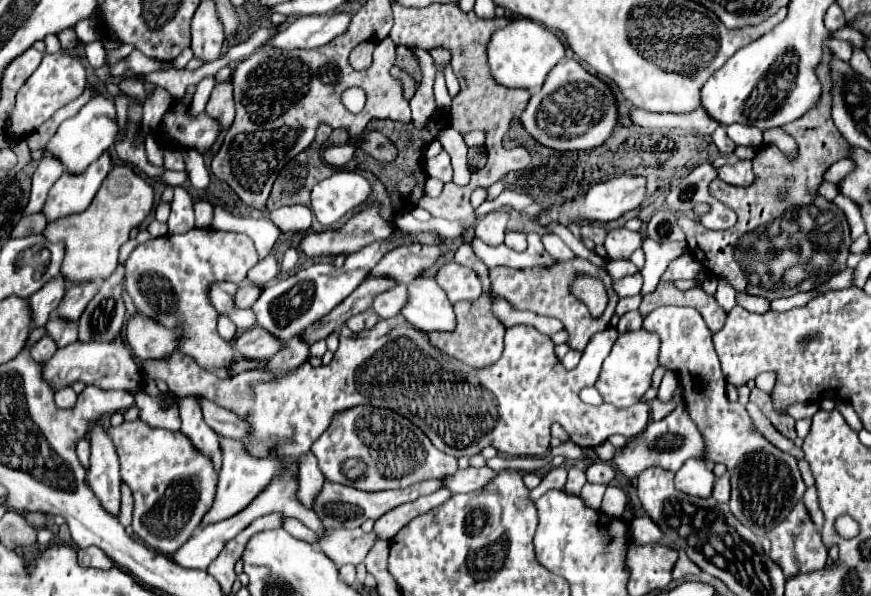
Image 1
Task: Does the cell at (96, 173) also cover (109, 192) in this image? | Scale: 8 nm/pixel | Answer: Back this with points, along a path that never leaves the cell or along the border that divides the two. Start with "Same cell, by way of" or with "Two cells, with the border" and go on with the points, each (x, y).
Two cells, with the border (49, 222), (85, 211), (94, 200), (104, 179), (110, 174), (114, 166)

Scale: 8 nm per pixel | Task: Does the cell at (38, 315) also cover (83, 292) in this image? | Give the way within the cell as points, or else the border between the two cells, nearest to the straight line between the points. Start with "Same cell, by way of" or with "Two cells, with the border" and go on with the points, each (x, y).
Two cells, with the border (55, 316), (56, 309), (58, 308), (58, 305), (60, 305), (60, 303), (62, 302), (62, 299), (66, 294), (68, 285)

